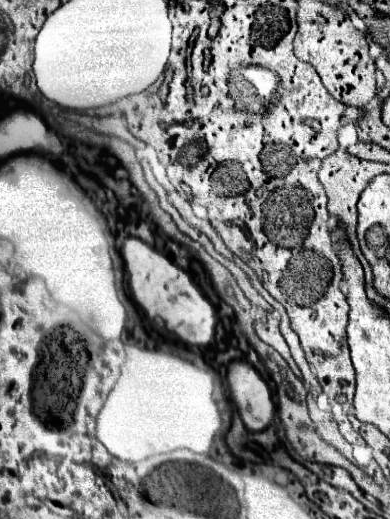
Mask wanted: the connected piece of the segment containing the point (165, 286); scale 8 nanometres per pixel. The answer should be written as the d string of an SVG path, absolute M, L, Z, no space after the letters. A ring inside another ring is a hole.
M128 238L124 242L122 258L124 258L124 268L128 274L128 286L132 298L144 310L148 320L162 318L166 328L186 344L204 346L212 342L216 328L214 306L206 300L206 296L200 292L200 288L194 284L188 272L184 272L168 256L160 254L140 238ZM186 306L188 306L190 322L186 320Z

